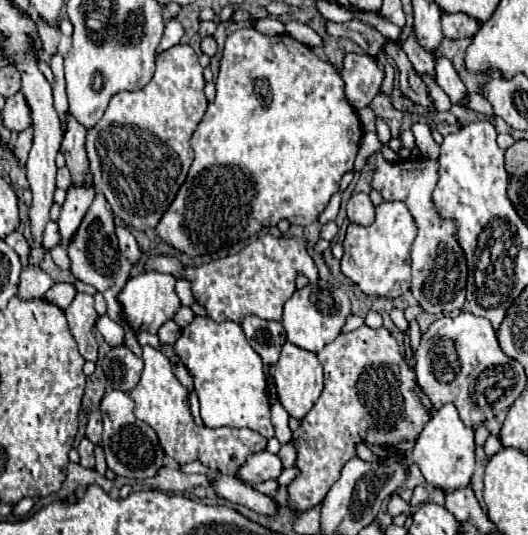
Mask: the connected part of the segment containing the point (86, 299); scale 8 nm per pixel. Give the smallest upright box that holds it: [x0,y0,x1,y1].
[65,294,97,362]

